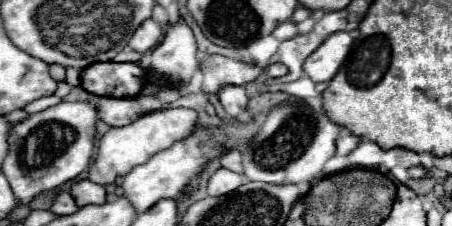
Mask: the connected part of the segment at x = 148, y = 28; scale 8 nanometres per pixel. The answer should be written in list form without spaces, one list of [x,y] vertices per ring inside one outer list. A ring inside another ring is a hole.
[[[147,19],[141,23],[141,27],[133,33],[133,37],[129,39],[129,47],[133,51],[139,51],[139,53],[145,53],[149,49],[153,49],[159,39],[163,35],[163,27],[159,23],[155,23],[153,19]]]

